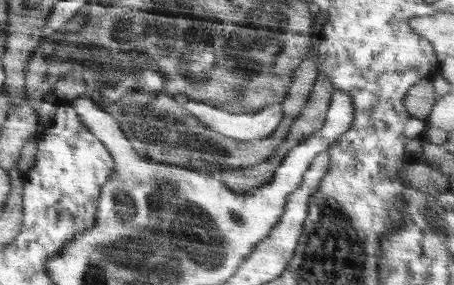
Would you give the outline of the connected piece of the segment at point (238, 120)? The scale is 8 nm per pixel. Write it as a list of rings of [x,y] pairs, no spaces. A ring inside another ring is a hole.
[[[190,100],[186,102],[186,110],[190,110],[190,114],[194,114],[194,118],[198,118],[200,122],[206,122],[206,126],[210,126],[212,130],[218,130],[224,136],[236,140],[266,138],[268,134],[274,132],[278,120],[284,118],[281,103],[267,106],[256,114],[230,114],[204,102]]]

